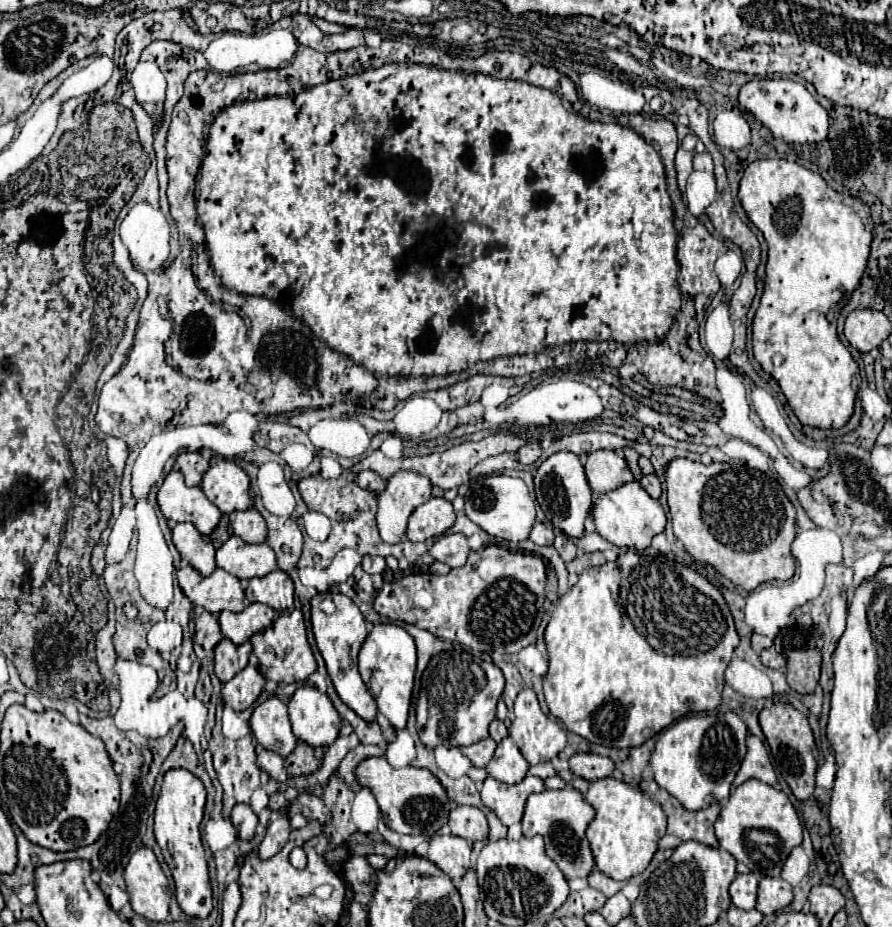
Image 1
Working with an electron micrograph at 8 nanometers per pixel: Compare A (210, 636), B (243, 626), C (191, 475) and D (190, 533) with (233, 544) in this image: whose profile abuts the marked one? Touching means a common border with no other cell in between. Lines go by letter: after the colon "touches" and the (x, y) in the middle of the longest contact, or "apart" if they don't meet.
A: apart
B: apart
C: apart
D: touches (214, 557)

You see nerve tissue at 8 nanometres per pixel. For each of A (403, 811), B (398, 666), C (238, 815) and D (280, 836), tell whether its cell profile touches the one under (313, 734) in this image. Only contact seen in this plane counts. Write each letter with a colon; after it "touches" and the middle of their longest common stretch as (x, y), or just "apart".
A: apart
B: apart
C: apart
D: apart

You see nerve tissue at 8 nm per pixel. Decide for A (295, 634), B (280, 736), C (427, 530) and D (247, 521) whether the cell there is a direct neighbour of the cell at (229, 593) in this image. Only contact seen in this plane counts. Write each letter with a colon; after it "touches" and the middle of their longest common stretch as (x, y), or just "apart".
A: apart
B: apart
C: apart
D: apart

